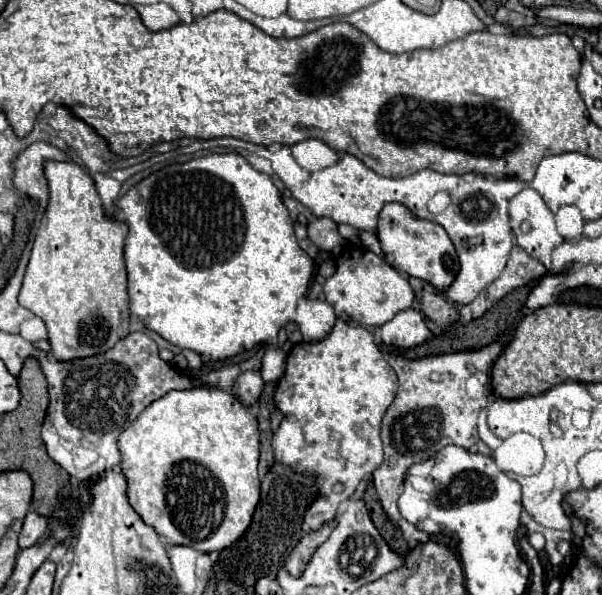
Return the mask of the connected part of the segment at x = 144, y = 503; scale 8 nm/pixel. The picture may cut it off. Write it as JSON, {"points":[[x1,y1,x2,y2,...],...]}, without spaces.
{"points":[[208,387,166,393,148,405,120,435,118,449,128,481,130,507,168,543,188,545,202,553,220,551,232,545,250,525,261,492,256,471,260,455,258,421,234,395]]}

